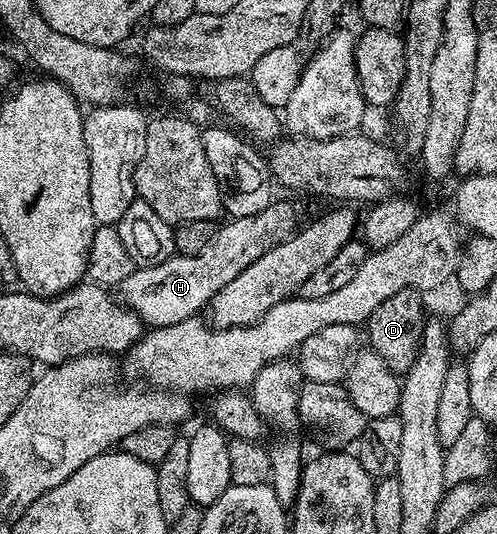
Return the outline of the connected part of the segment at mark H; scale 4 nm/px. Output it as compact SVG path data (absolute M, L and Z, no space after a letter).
M280 198L274 199L254 216L226 219L199 254L174 254L159 266L134 267L132 274L123 278L119 285L120 299L125 307L133 309L142 325L149 328L175 326L175 322L194 319L200 313L197 311L200 308L202 311L213 296L219 294L231 278L235 278L235 274L251 266L251 262L255 262L255 258L263 255L268 248L288 240L298 227L296 224L292 206Z

